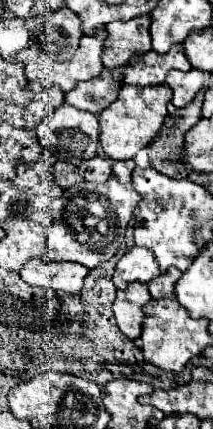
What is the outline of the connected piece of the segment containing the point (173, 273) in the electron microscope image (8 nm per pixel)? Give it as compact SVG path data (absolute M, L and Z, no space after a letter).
M169 268L165 274L153 278L153 282L149 282L149 292L151 292L151 298L173 298L173 286L175 282L179 280L181 272L177 268Z

